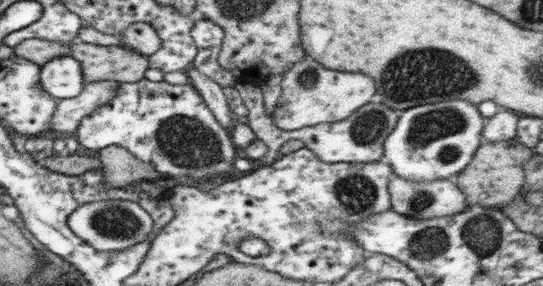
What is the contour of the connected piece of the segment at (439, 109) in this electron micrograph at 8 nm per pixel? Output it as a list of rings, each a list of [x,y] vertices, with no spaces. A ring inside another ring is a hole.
[[[446,100],[422,104],[400,113],[395,128],[383,142],[383,155],[389,159],[393,174],[409,181],[454,180],[471,162],[477,149],[487,143],[483,138],[485,120],[477,105],[467,100]]]

